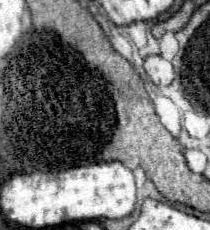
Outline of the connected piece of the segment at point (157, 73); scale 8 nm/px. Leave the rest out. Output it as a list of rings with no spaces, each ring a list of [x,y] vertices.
[[[151,55],[145,59],[145,71],[155,85],[169,85],[175,77],[173,65],[159,55]]]

